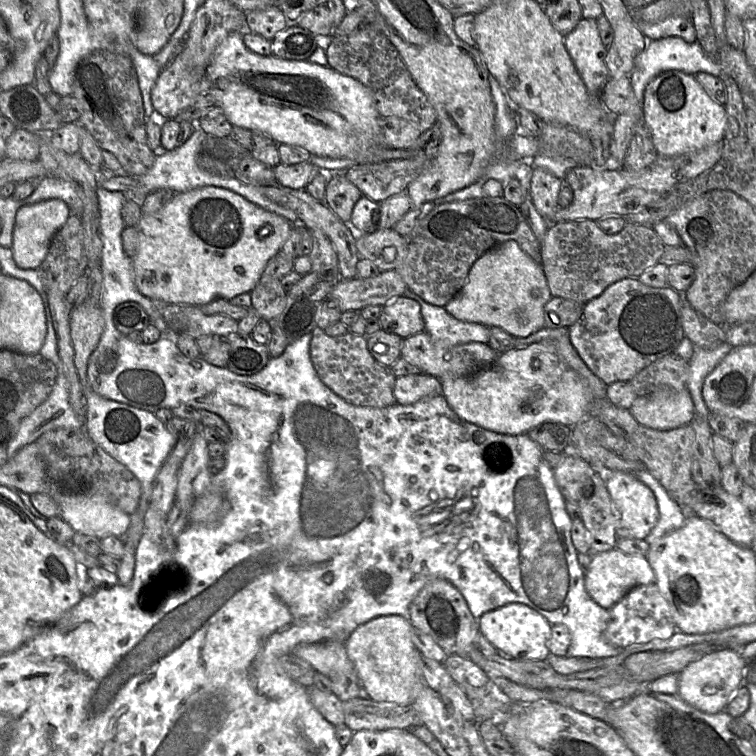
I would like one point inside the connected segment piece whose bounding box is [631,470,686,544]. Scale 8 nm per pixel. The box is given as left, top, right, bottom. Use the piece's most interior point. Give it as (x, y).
(671, 517)

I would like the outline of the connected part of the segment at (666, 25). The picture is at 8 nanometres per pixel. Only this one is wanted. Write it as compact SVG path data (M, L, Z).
M669 16L658 22L643 22L637 20L637 25L647 40L665 37L680 37L688 43L697 41L693 22L686 16Z

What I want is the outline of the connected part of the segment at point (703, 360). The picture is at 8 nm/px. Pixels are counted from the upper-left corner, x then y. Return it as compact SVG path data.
M728 343L709 349L696 346L694 356L690 360L687 388L691 394L697 416L708 421L710 419L710 410L703 398L704 382L723 358L733 349L734 347Z

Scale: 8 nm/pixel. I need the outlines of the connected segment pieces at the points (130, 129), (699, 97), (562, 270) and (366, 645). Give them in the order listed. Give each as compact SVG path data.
M108 49L86 54L73 71L71 96L80 106L78 123L89 131L102 151L115 155L125 175L140 178L152 168L157 154L148 144L137 73L128 55Z
M667 70L653 77L645 87L642 120L649 128L657 154L673 157L702 149L725 137L725 105L713 100L694 75Z
M593 220L549 224L540 242L541 266L553 297L583 305L600 296L610 285L639 276L661 261L664 244L654 228L626 222L617 234L608 235Z
M380 616L357 627L345 642L358 680L371 700L411 706L424 685L423 657L412 641L413 630L414 627L406 617Z

